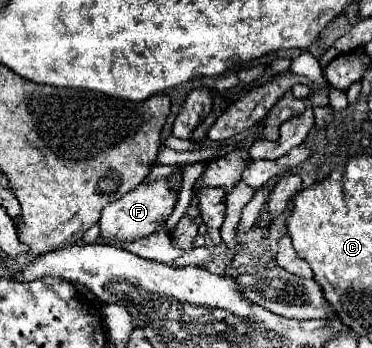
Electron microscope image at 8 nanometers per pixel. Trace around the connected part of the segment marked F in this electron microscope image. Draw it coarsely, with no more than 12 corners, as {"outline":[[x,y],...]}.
{"outline":[[165,178],[103,208],[101,238],[133,242],[169,218]]}

